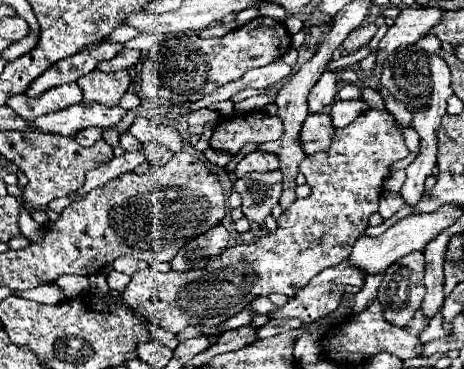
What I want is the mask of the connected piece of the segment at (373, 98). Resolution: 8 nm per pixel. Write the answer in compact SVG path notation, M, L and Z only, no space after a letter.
M363 88L363 100L371 106L371 108L377 108L377 110L385 110L385 100L379 92L371 90L371 88Z

